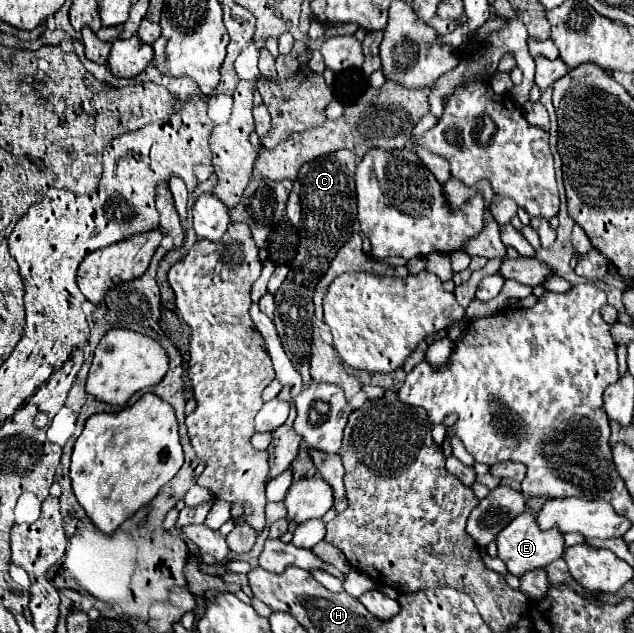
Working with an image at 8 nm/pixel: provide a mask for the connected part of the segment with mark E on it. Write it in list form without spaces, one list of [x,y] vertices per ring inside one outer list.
[[[525,511],[521,517],[515,517],[499,535],[497,535],[497,557],[507,565],[507,571],[521,577],[531,569],[547,567],[555,559],[563,557],[563,533],[557,533],[557,529],[541,531],[535,525],[535,513]]]

